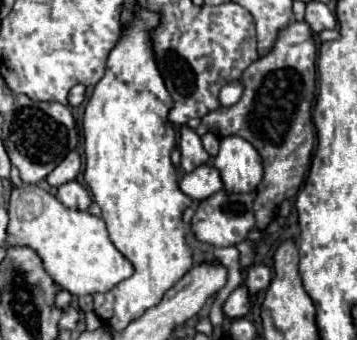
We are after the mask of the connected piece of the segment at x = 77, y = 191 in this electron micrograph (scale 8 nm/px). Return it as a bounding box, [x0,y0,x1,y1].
[58,182,92,210]

